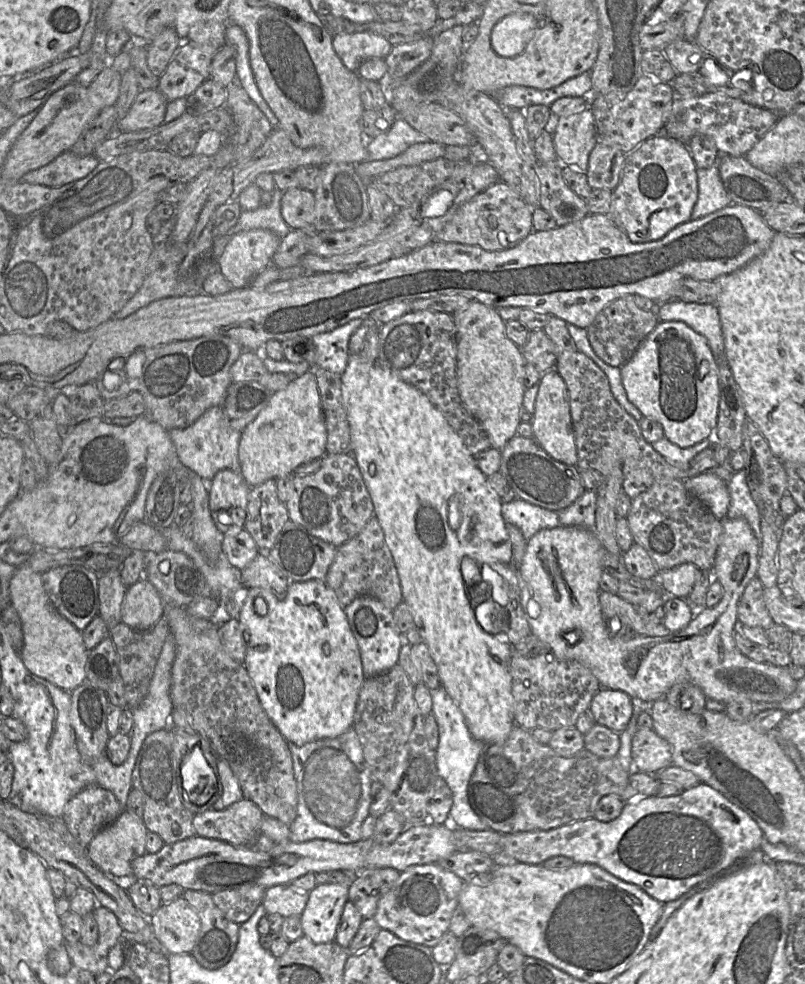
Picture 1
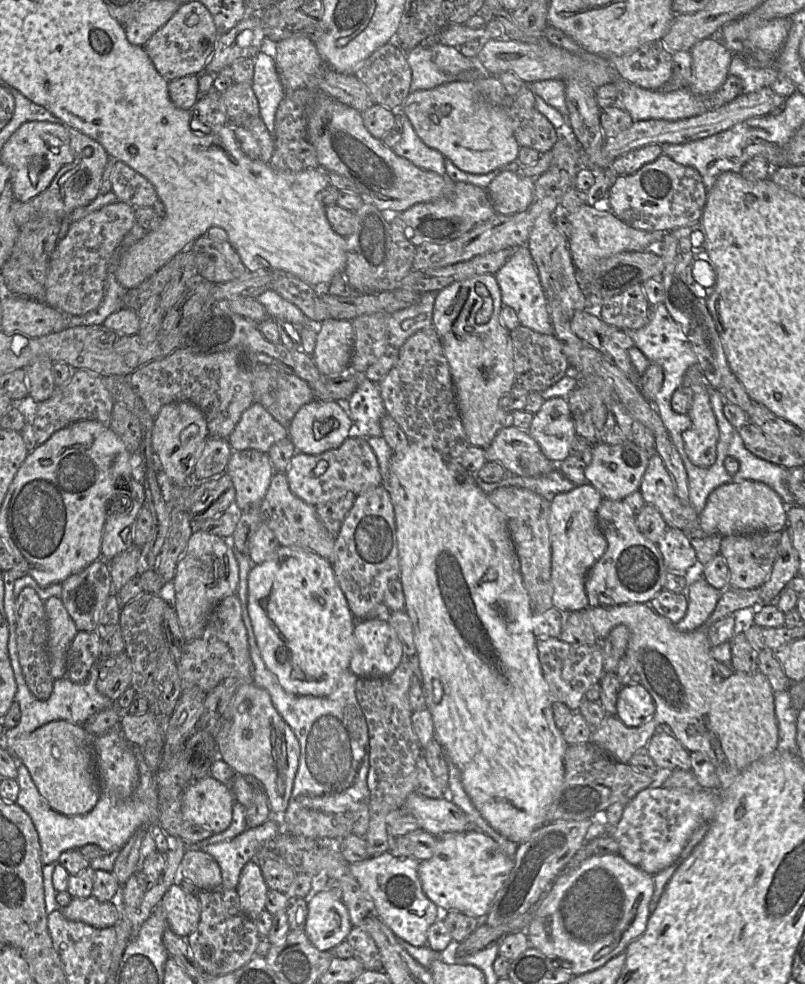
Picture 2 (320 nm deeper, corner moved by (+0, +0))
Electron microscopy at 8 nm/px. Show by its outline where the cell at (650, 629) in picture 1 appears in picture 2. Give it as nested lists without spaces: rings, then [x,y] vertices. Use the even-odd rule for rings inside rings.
[[[727,587],[705,624],[691,632],[677,630],[675,624],[646,603],[582,610],[599,640],[605,639],[617,625],[628,627],[630,638],[626,654],[635,668],[632,683],[643,685],[652,696],[656,723],[671,727],[689,752],[702,752],[710,758],[721,790],[727,789],[753,762],[778,747],[775,698],[769,680],[760,671],[745,674],[715,660],[708,638],[708,629],[717,621],[738,610],[754,610],[759,606],[760,588],[734,590]]]

